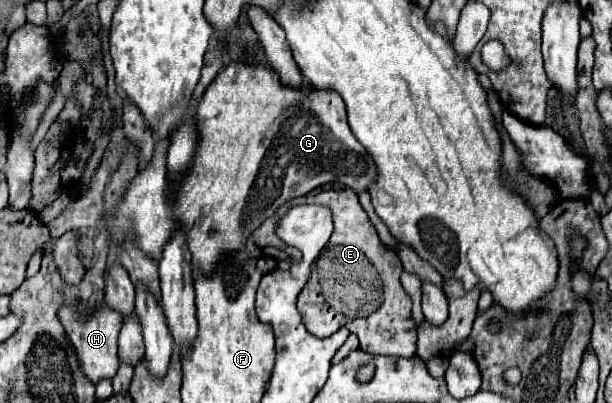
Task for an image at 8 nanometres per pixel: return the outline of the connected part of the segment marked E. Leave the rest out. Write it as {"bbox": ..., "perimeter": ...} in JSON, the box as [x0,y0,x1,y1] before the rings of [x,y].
{"bbox":[297,190,415,358],"perimeter":[[[321,190],[315,196],[307,196],[309,204],[323,204],[329,206],[333,212],[333,234],[327,242],[325,250],[319,254],[313,266],[313,278],[303,288],[303,298],[299,296],[297,308],[307,324],[307,330],[315,336],[331,336],[341,326],[349,326],[353,334],[359,336],[361,348],[375,356],[397,356],[397,358],[411,358],[415,354],[415,320],[411,316],[413,300],[401,286],[401,270],[403,264],[393,250],[389,250],[377,236],[377,230],[369,222],[367,212],[359,204],[359,198],[353,190]]]}

